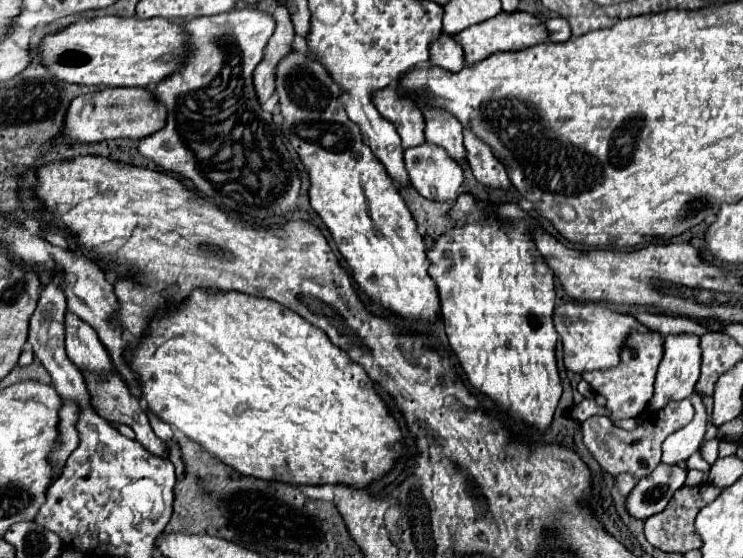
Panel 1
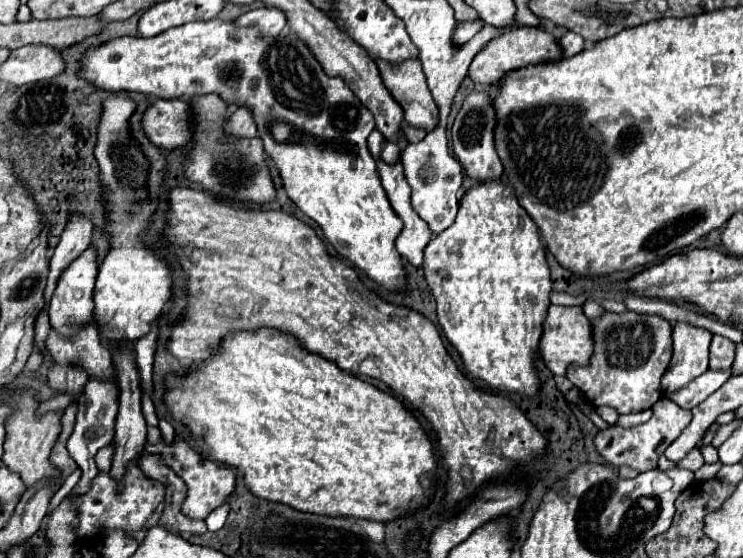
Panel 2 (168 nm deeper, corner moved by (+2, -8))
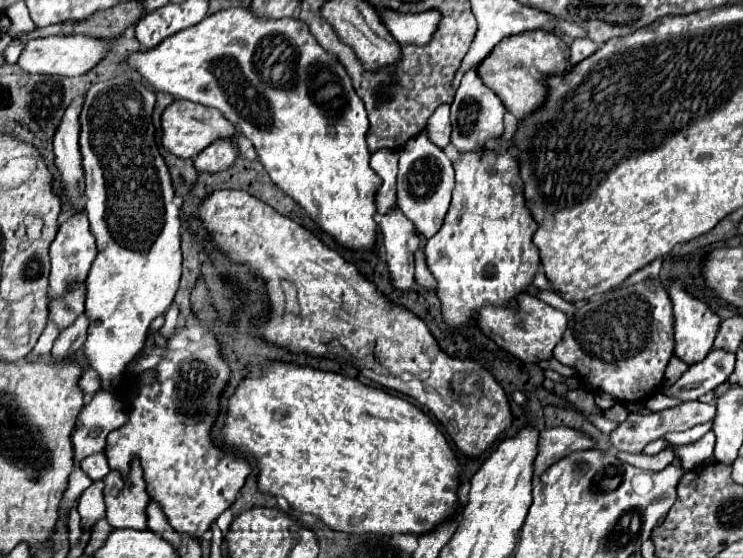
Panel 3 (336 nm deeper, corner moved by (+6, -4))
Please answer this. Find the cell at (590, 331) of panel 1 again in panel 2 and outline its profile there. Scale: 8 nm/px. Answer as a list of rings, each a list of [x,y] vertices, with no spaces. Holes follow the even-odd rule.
[[[550,306],[548,314],[542,324],[542,336],[538,344],[538,356],[544,360],[546,368],[552,374],[564,376],[566,368],[576,362],[576,364],[588,364],[588,358],[592,356],[592,324],[590,320],[582,314],[580,306]]]

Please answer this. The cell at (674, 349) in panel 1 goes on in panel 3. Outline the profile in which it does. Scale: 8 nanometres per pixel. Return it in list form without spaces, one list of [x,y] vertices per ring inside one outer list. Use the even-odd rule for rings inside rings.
[[[672,284],[668,294],[670,294],[670,300],[674,304],[674,338],[676,338],[674,356],[680,358],[686,364],[696,364],[696,362],[704,360],[706,354],[712,350],[712,342],[716,338],[716,332],[718,332],[718,326],[720,326],[720,318],[704,302],[692,298],[678,284]]]

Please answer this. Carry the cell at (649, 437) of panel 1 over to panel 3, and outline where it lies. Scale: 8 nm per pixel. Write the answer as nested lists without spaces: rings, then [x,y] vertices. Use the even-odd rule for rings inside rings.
[[[684,402],[680,406],[674,408],[666,408],[660,412],[650,412],[650,414],[628,414],[628,418],[624,422],[620,422],[612,432],[610,432],[610,450],[612,452],[632,452],[632,454],[640,454],[644,450],[644,446],[652,440],[664,438],[668,432],[680,432],[680,430],[688,430],[696,424],[708,422],[716,416],[716,406],[714,404],[706,404],[706,402]]]

